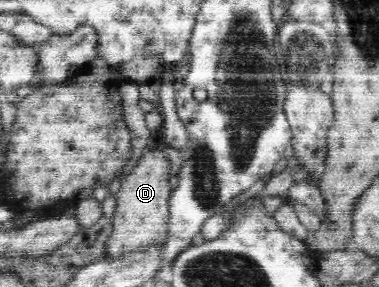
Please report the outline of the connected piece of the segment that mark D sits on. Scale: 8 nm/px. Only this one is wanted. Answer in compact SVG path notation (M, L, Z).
M154 151L141 157L131 173L122 178L122 184L116 195L116 212L112 218L113 230L106 242L105 258L120 257L122 253L138 250L138 247L166 241L170 219L169 197L173 192L168 185L170 168L172 161L168 161L162 151Z

